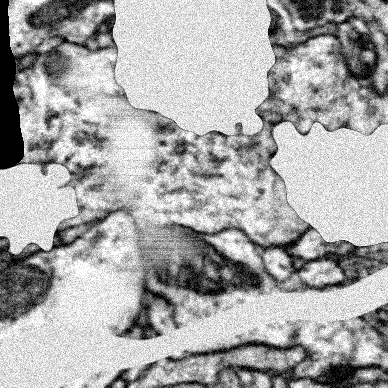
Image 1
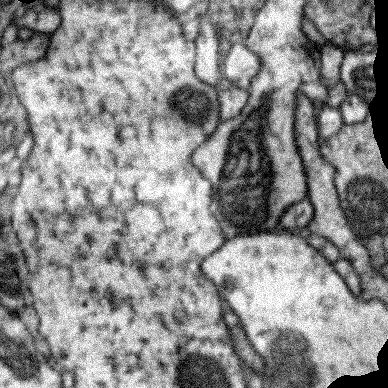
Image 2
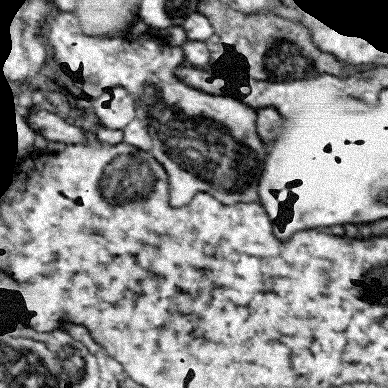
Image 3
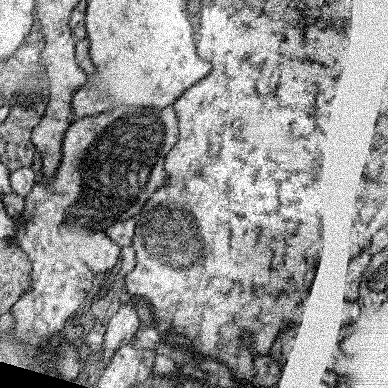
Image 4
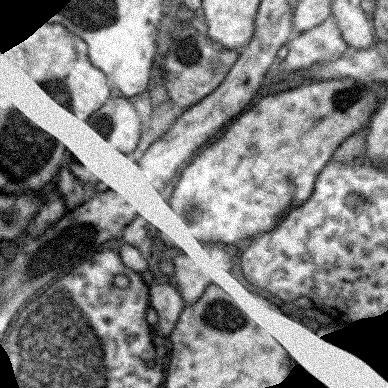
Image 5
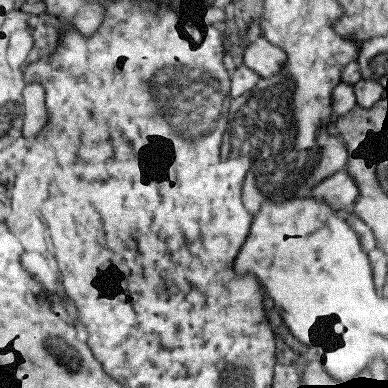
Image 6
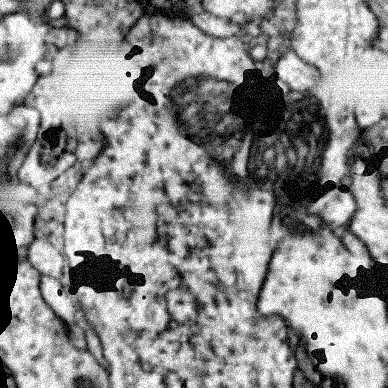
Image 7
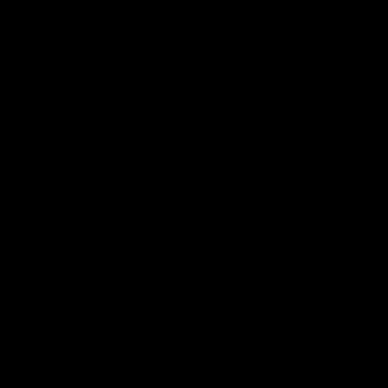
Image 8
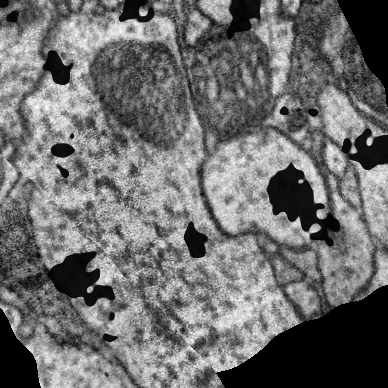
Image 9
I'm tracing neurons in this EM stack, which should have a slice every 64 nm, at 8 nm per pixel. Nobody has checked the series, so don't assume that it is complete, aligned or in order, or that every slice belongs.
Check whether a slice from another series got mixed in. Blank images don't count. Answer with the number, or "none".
5

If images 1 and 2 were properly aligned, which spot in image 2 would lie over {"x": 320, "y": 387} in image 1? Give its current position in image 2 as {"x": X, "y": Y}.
{"x": 322, "y": 65}

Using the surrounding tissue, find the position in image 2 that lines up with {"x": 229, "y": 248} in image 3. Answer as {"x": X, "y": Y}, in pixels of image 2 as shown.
{"x": 171, "y": 230}

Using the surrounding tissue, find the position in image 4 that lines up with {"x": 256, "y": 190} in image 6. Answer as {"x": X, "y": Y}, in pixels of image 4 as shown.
{"x": 162, "y": 130}

